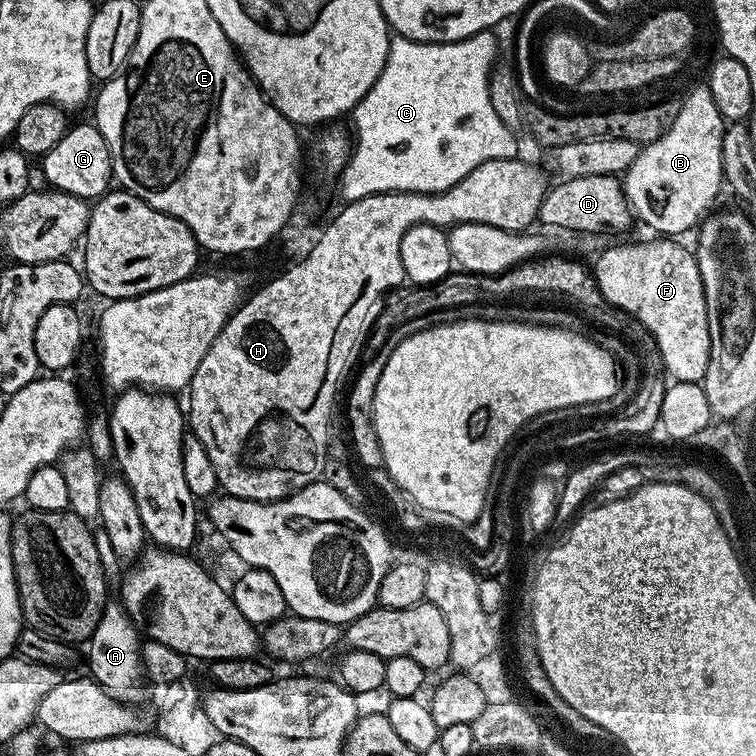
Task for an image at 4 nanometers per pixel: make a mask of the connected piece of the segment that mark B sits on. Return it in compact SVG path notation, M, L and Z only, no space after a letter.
M706 86L696 88L688 97L680 100L680 109L678 110L678 118L674 118L672 128L666 130L666 134L662 134L662 138L658 138L653 144L645 144L641 147L638 158L634 158L634 162L622 174L622 183L624 185L624 196L628 199L628 205L632 207L632 215L637 221L640 220L648 228L653 228L653 233L659 234L664 238L680 238L683 232L688 232L697 227L713 211L712 203L716 200L716 195L720 192L720 186L725 183L724 172L722 166L722 138L726 127L726 122L722 118L722 114L718 114L718 106L714 106L714 94L710 94L710 90Z

